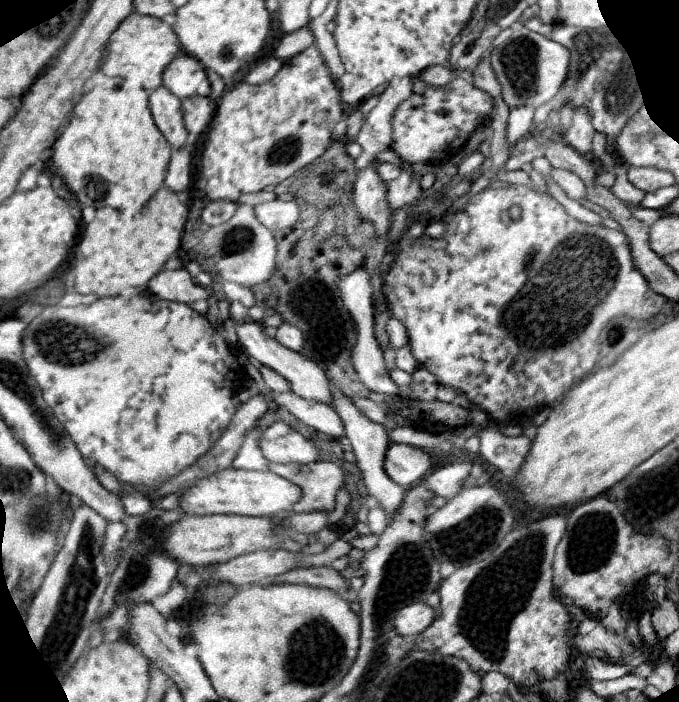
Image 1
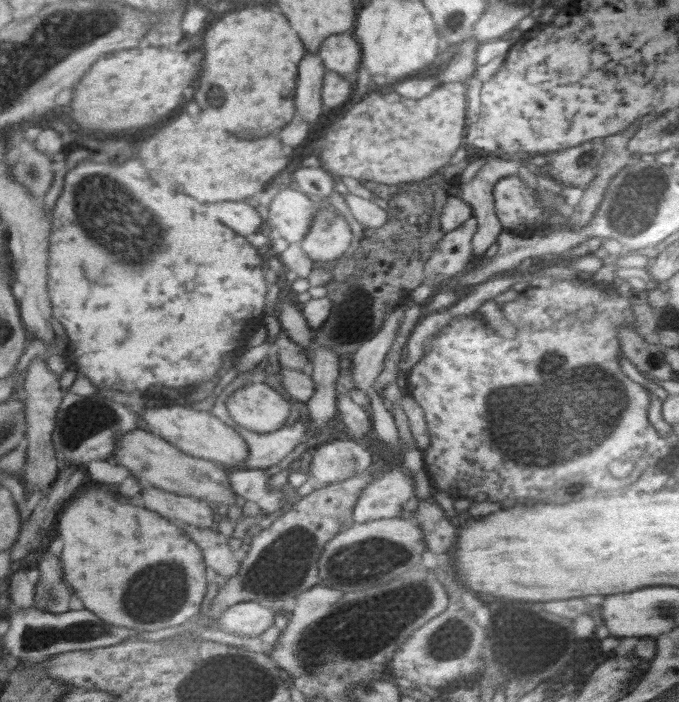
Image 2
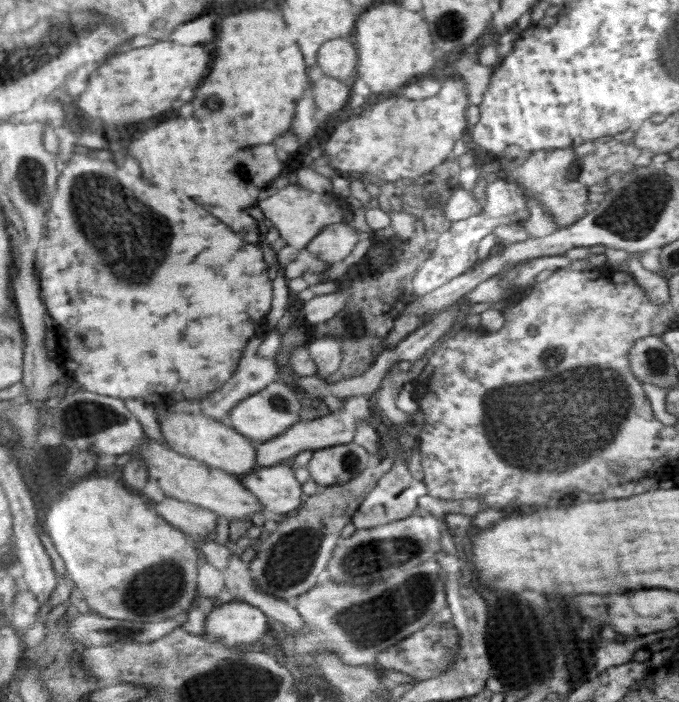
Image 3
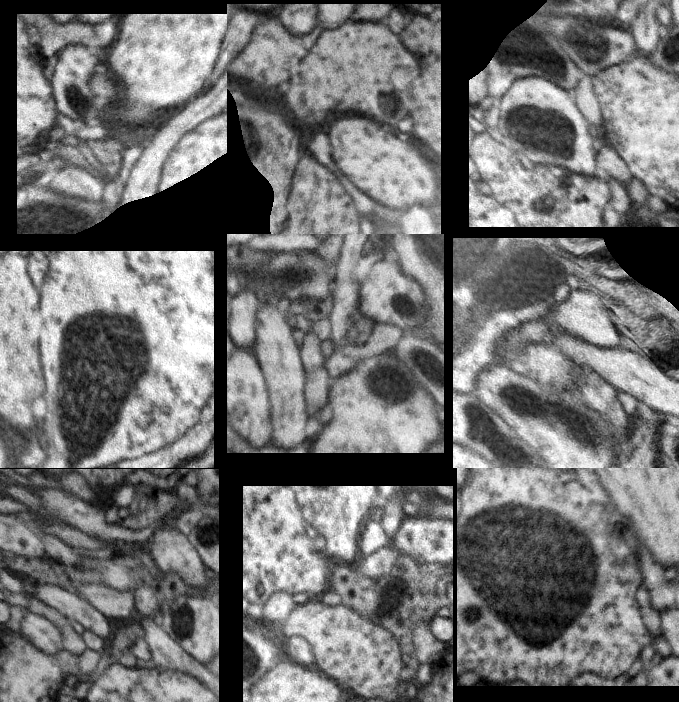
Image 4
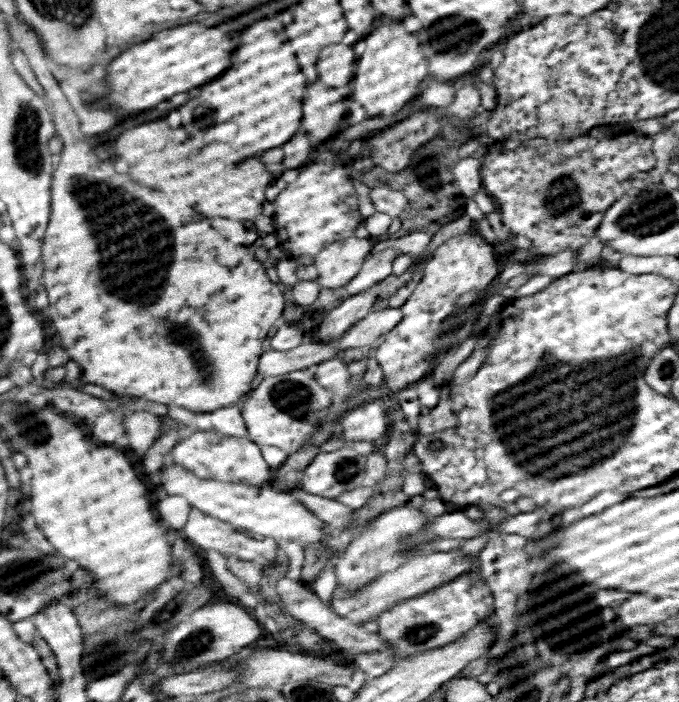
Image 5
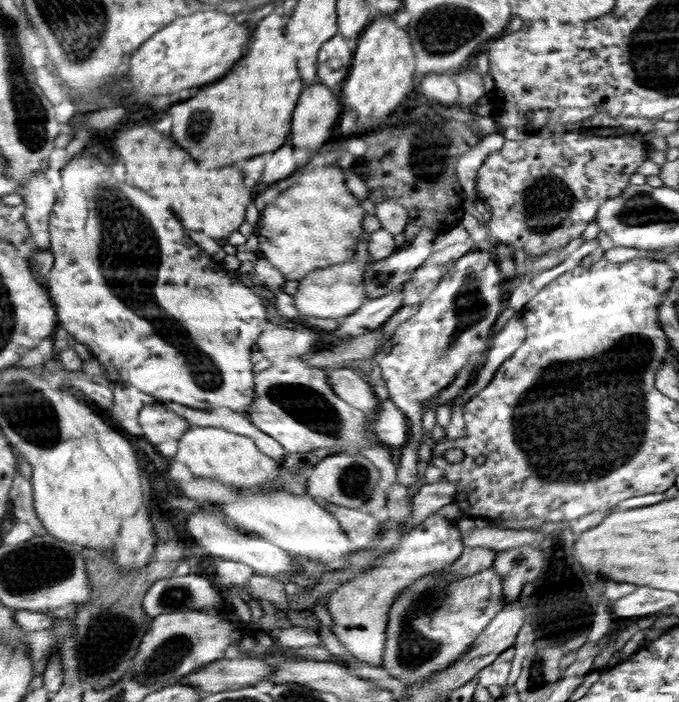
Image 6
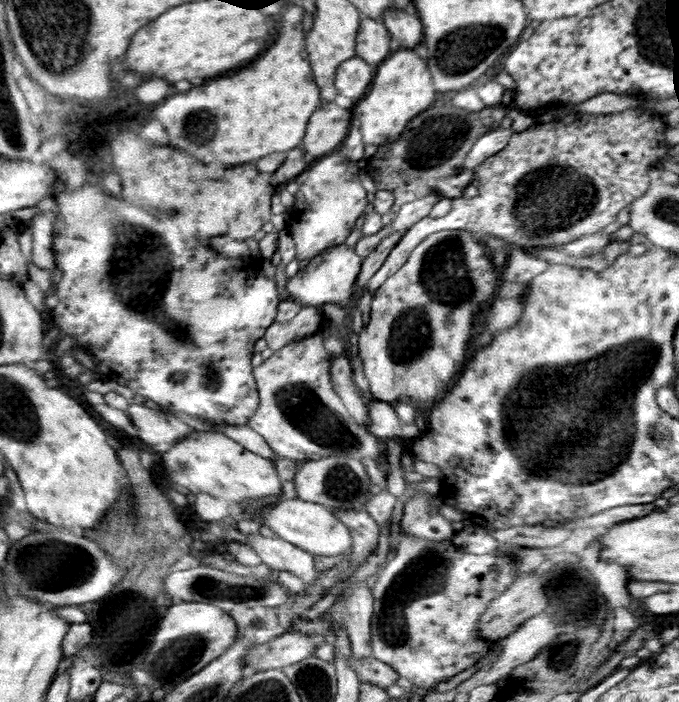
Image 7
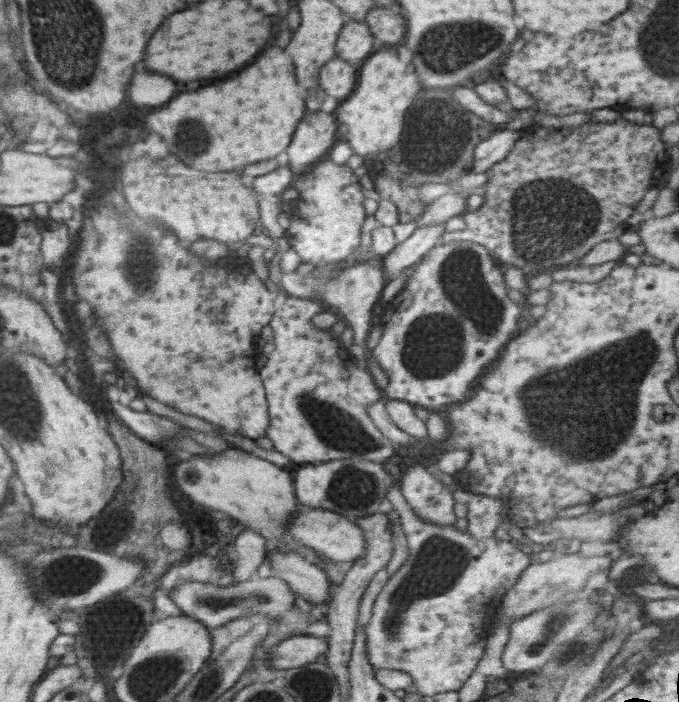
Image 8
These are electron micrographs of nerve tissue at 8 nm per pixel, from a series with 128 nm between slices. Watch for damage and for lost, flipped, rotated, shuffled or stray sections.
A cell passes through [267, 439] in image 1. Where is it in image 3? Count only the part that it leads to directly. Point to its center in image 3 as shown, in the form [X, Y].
[264, 416]

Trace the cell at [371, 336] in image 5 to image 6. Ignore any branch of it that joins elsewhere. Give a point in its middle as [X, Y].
[362, 349]

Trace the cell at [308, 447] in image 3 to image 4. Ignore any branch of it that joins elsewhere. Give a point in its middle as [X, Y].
[171, 550]

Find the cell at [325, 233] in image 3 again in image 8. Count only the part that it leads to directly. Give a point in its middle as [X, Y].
[356, 290]

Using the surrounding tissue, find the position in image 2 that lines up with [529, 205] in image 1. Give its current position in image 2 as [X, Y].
[576, 319]

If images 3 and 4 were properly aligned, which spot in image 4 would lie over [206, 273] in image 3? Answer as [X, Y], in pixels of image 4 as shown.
[93, 270]

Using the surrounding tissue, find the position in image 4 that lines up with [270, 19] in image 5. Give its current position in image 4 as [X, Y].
[290, 93]

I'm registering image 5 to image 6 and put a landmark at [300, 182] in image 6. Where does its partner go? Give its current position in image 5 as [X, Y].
[312, 172]

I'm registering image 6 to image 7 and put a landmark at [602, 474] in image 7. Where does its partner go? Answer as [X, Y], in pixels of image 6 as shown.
[613, 465]

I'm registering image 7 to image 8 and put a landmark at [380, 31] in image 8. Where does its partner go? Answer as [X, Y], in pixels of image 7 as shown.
[397, 40]

